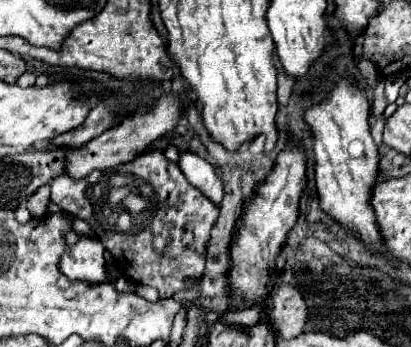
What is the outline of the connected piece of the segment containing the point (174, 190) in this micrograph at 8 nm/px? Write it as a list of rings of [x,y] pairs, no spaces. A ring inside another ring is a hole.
[[[149,150],[137,156],[133,162],[113,168],[113,170],[101,170],[91,172],[89,176],[75,180],[67,172],[55,176],[51,182],[51,200],[65,212],[71,212],[73,216],[85,220],[99,236],[99,240],[105,244],[105,248],[113,254],[115,260],[119,260],[121,268],[131,268],[131,274],[125,274],[131,280],[137,280],[135,284],[151,286],[159,292],[161,298],[171,298],[173,292],[183,290],[183,280],[187,276],[199,278],[205,270],[205,246],[209,242],[209,232],[217,220],[217,206],[203,196],[195,186],[191,186],[181,168],[167,160],[161,150]],[[127,196],[139,196],[143,198],[143,208],[125,208],[123,200]]]

